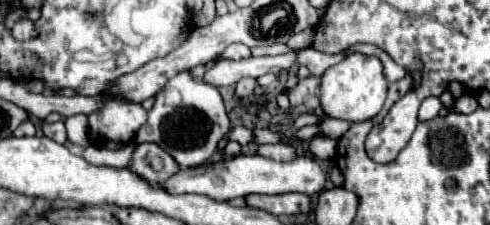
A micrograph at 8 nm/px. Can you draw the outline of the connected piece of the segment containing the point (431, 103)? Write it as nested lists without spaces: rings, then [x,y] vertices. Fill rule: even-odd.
[[[430,96],[430,98],[426,98],[426,100],[422,102],[420,112],[418,112],[418,118],[420,118],[420,120],[430,120],[430,118],[434,118],[442,108],[444,108],[444,104],[440,102],[440,98],[438,98],[438,96]]]

